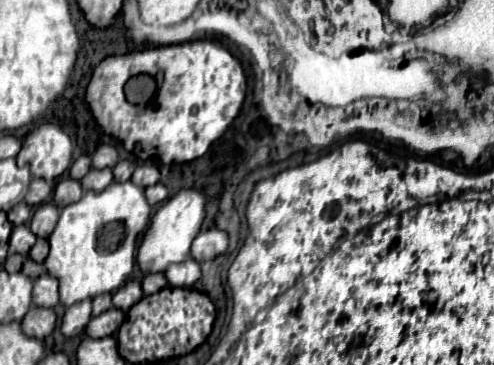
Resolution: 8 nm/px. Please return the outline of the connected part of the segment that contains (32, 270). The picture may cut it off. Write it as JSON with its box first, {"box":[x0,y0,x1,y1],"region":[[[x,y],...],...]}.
{"box":[22,258,46,280],"region":[[[30,258],[24,262],[24,266],[22,266],[22,272],[24,272],[28,278],[32,278],[32,280],[40,278],[42,274],[46,274],[44,266],[42,266],[42,264],[38,264],[38,262],[32,262]]]}

